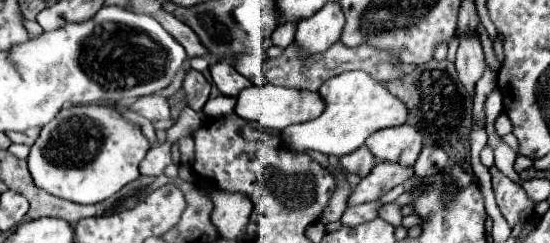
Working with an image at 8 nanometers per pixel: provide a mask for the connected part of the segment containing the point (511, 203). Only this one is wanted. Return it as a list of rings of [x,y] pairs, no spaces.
[[[490,167],[492,189],[496,195],[496,203],[504,213],[510,227],[516,227],[522,217],[534,213],[534,203],[526,197],[526,191],[520,183],[506,177],[498,167]]]

